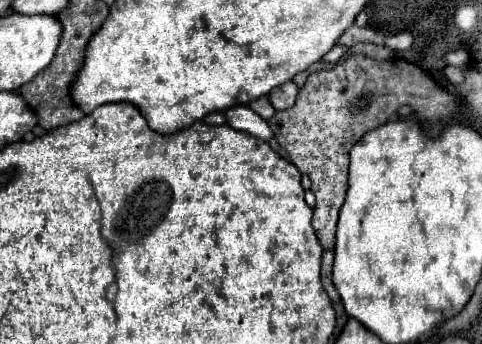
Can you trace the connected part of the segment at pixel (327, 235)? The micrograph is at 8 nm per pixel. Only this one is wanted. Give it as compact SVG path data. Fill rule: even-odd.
M352 54L332 70L310 74L298 92L296 104L290 110L276 112L268 120L290 162L312 180L312 192L316 196L312 226L324 248L334 244L338 212L346 196L350 148L366 132L386 124L400 104L410 104L418 118L432 128L438 128L440 122L452 122L458 106L450 92L412 62L400 58L378 62L362 54Z

